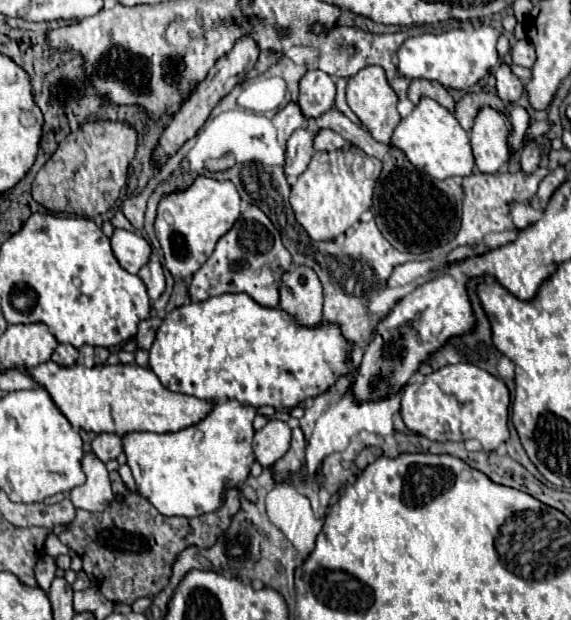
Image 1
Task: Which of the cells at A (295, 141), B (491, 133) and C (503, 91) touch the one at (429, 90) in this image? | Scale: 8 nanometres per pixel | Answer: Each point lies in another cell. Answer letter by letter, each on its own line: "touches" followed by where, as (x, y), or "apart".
A: apart
B: apart
C: apart

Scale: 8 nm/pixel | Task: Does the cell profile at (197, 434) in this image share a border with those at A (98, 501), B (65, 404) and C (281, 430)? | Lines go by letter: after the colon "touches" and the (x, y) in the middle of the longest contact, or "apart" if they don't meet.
A: apart
B: touches (172, 431)
C: touches (252, 445)

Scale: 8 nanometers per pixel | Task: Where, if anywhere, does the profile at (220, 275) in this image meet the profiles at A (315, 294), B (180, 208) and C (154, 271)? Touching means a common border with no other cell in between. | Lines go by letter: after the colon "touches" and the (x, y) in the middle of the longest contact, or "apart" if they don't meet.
A: touches (281, 284)
B: touches (215, 245)
C: apart

